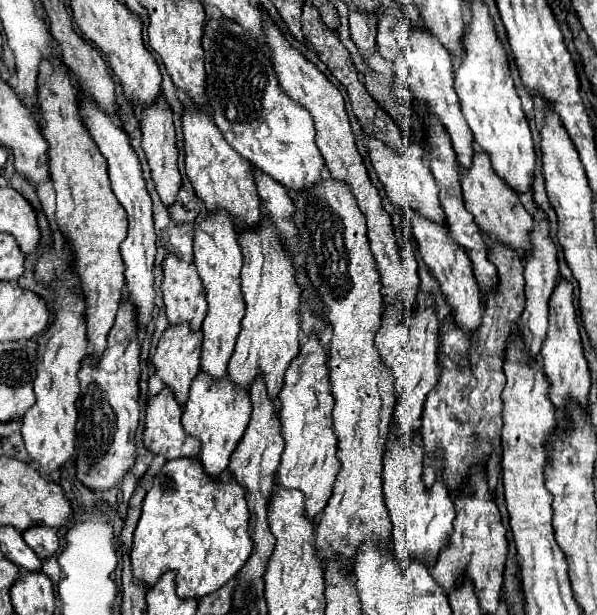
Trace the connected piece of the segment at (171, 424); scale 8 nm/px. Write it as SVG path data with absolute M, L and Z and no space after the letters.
M167 388L147 402L145 446L155 454L167 456L167 460L199 456L199 438L187 436L183 430L181 406L175 402L175 394Z

